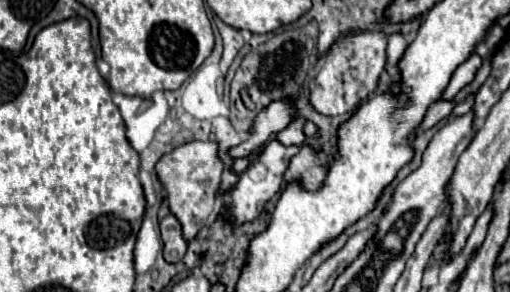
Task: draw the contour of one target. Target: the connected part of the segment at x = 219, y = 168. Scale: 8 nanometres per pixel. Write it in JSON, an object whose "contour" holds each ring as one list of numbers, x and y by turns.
{"contour":[[187,142,173,152,161,156,155,170,159,180,165,186,165,194,169,200,171,212,179,218,183,226,185,240,191,240,199,234,199,230,207,224,209,214,213,212,219,186,221,186,221,174,223,174,223,162,219,158,219,144,217,142]]}

